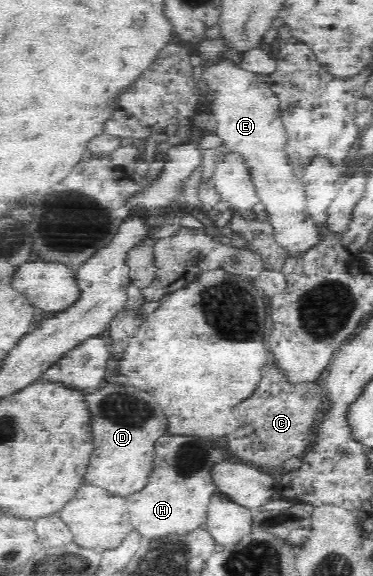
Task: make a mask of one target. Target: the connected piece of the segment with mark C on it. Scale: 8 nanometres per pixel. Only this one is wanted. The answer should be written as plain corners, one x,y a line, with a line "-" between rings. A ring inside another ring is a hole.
268,364
262,368
262,378
256,384
256,390
232,408
236,420
240,422
240,428
232,432
234,438
226,446
234,456
242,456
240,460
246,464
270,468
280,466
284,460
298,457
308,450
313,442
318,414
321,418
328,406
328,392
320,386
318,380
292,384
284,376
282,368

